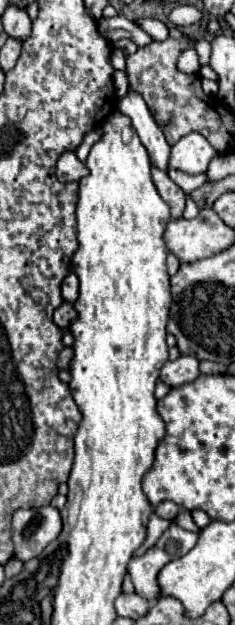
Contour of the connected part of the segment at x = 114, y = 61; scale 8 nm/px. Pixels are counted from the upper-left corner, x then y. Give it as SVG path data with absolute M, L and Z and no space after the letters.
M112 48L110 64L114 66L114 70L126 70L126 52L122 48Z

